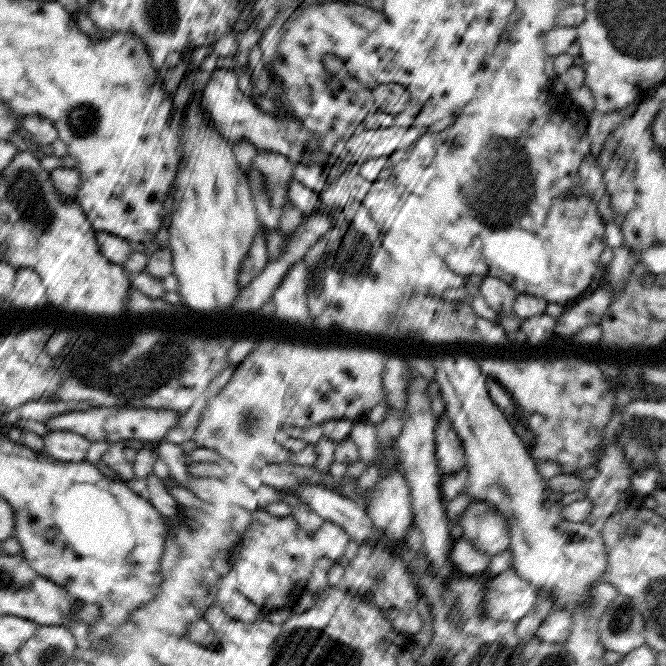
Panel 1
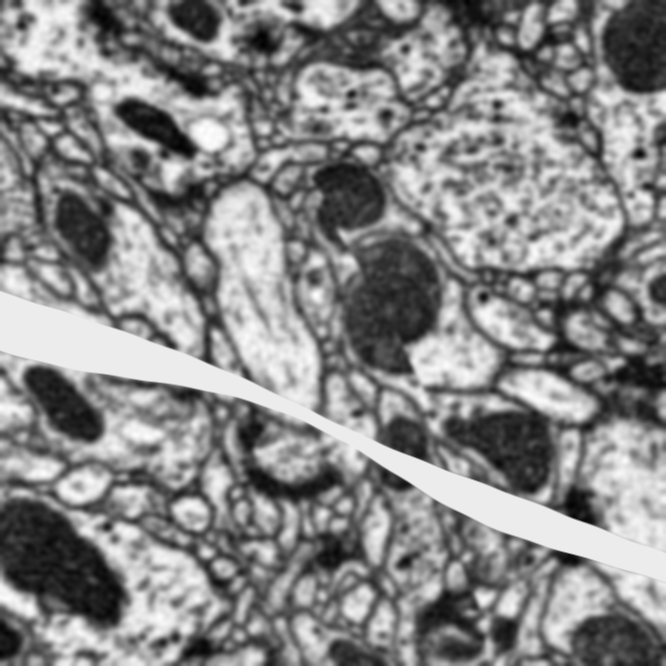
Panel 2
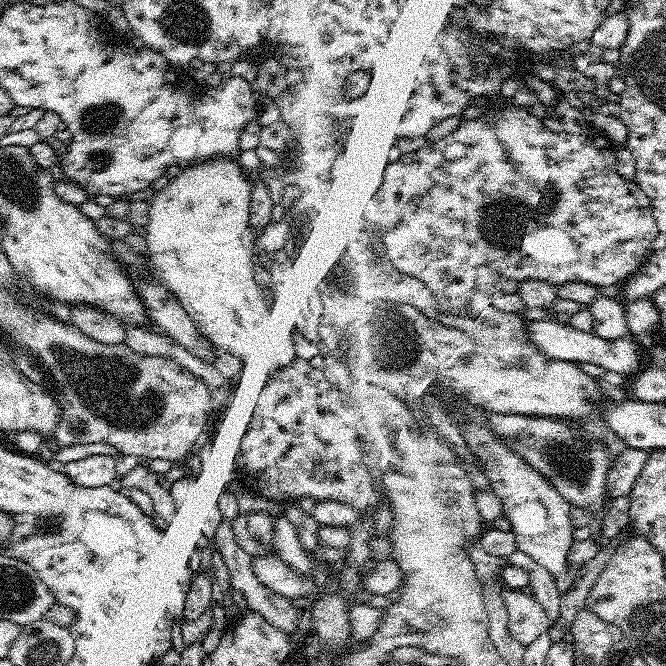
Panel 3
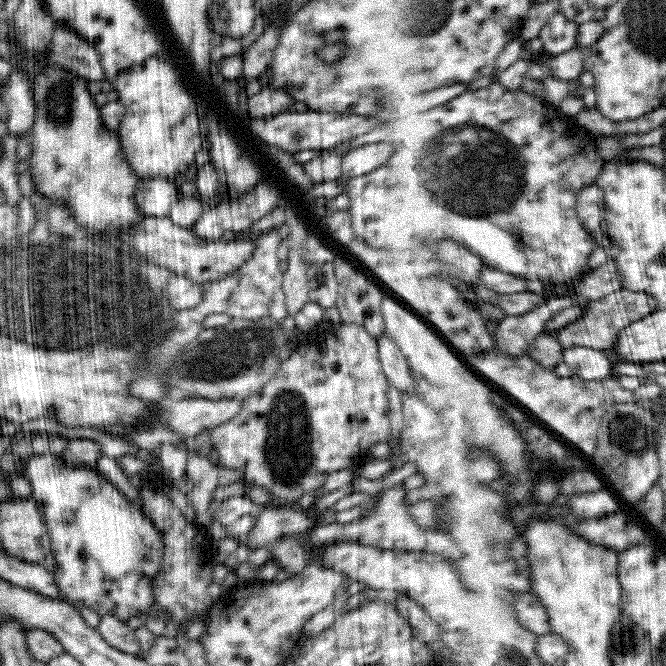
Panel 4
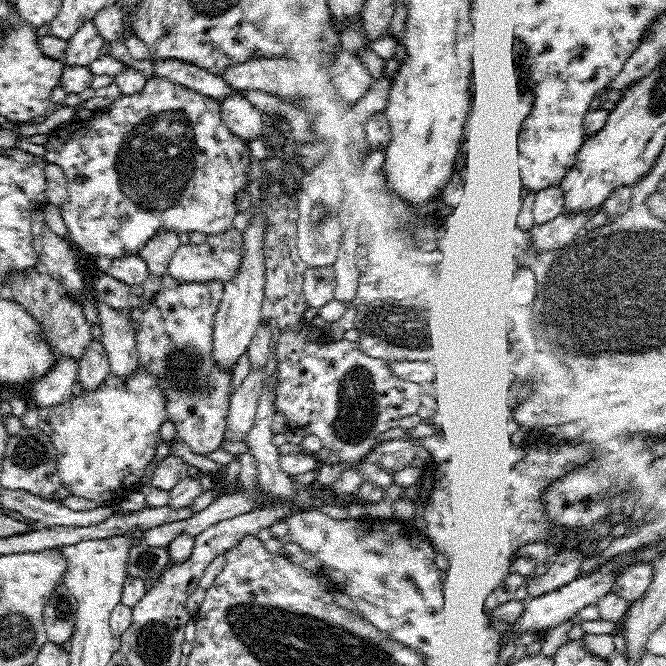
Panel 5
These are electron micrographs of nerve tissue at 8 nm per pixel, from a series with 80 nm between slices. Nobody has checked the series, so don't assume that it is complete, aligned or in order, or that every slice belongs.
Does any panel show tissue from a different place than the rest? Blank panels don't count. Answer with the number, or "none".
none

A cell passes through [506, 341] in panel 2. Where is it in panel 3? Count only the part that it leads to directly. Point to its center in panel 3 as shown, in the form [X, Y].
[561, 342]

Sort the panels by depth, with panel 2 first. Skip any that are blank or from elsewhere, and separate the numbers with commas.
2, 3, 1, 4, 5

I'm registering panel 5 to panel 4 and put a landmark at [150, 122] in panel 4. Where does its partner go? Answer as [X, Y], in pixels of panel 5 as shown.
[556, 139]

